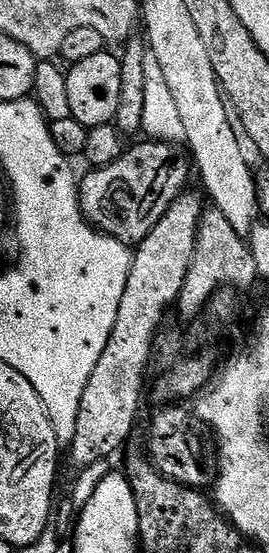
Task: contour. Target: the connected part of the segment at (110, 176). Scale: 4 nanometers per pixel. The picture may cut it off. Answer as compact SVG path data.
M145 143L127 147L116 162L90 170L86 177L81 177L78 186L78 201L86 221L102 235L116 238L127 246L137 246L152 234L156 222L164 218L172 202L187 187L186 179L192 176L191 161L181 147Z

